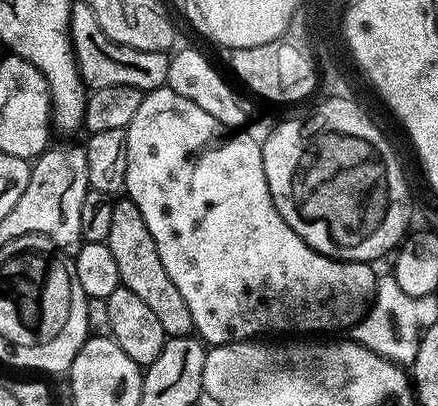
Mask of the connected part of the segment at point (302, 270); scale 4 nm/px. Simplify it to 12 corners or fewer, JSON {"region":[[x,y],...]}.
{"region":[[169,87],[124,129],[196,335],[329,332],[374,265],[275,210],[261,144]]}

